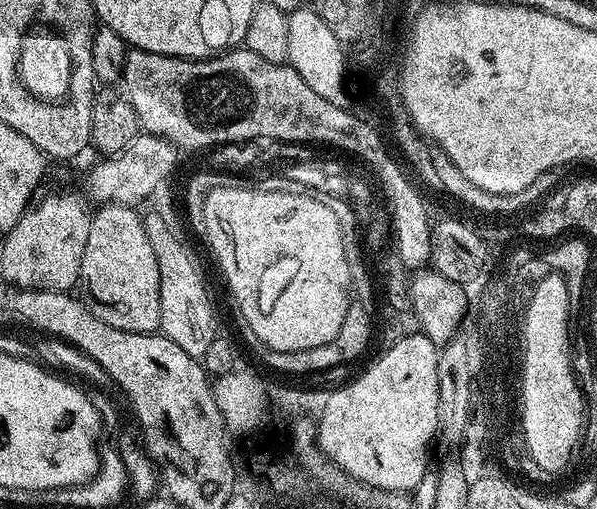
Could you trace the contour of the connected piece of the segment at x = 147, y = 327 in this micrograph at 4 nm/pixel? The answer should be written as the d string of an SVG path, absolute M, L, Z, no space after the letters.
M109 203L91 215L78 286L83 287L87 306L101 317L101 321L133 333L159 331L161 289L157 257L153 257L153 245L149 245L149 237L136 208Z

